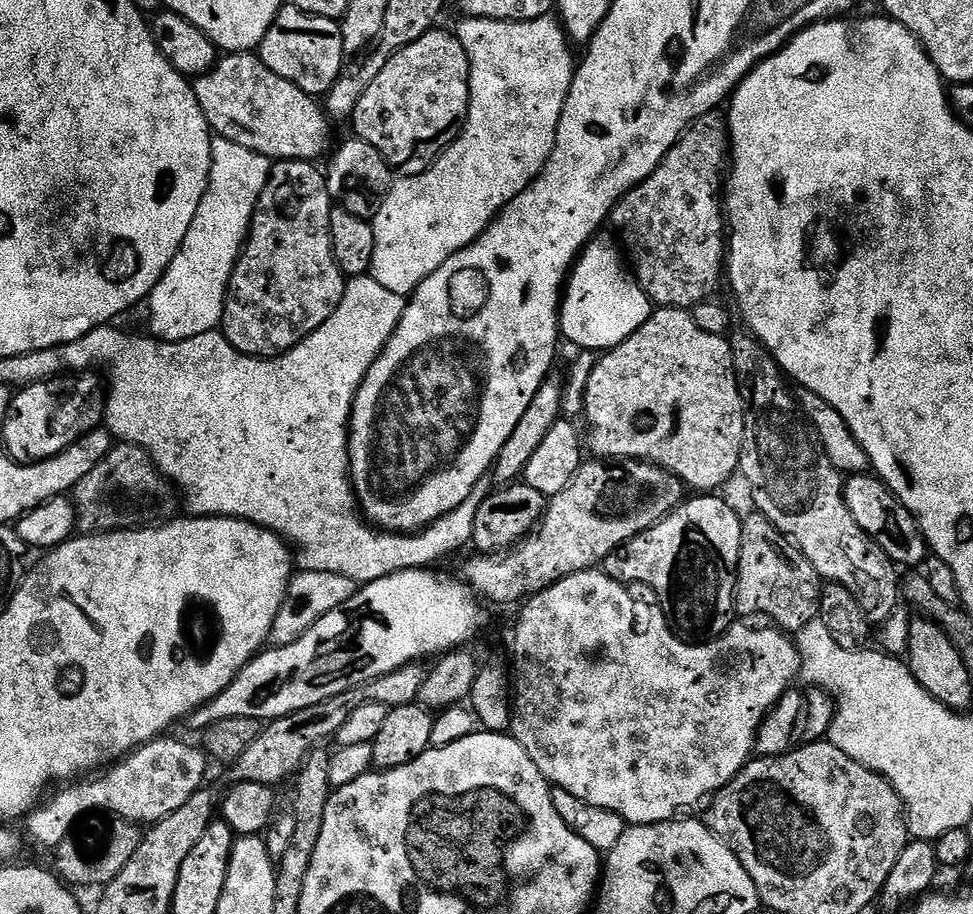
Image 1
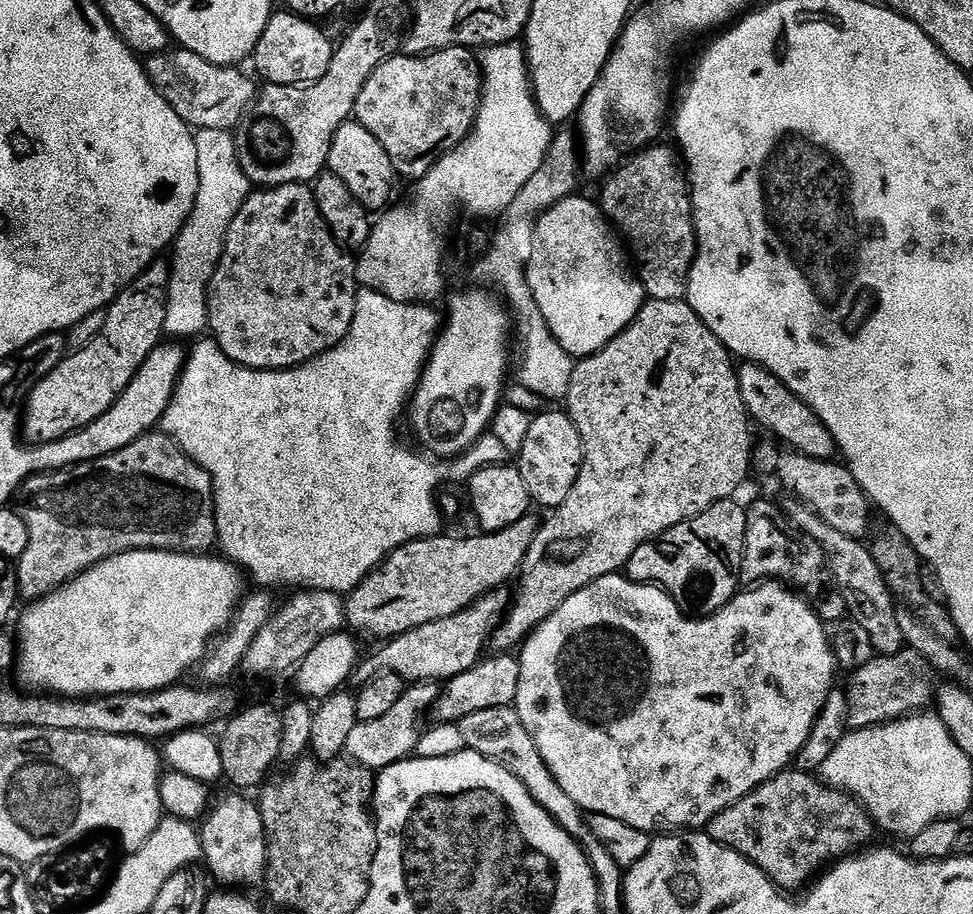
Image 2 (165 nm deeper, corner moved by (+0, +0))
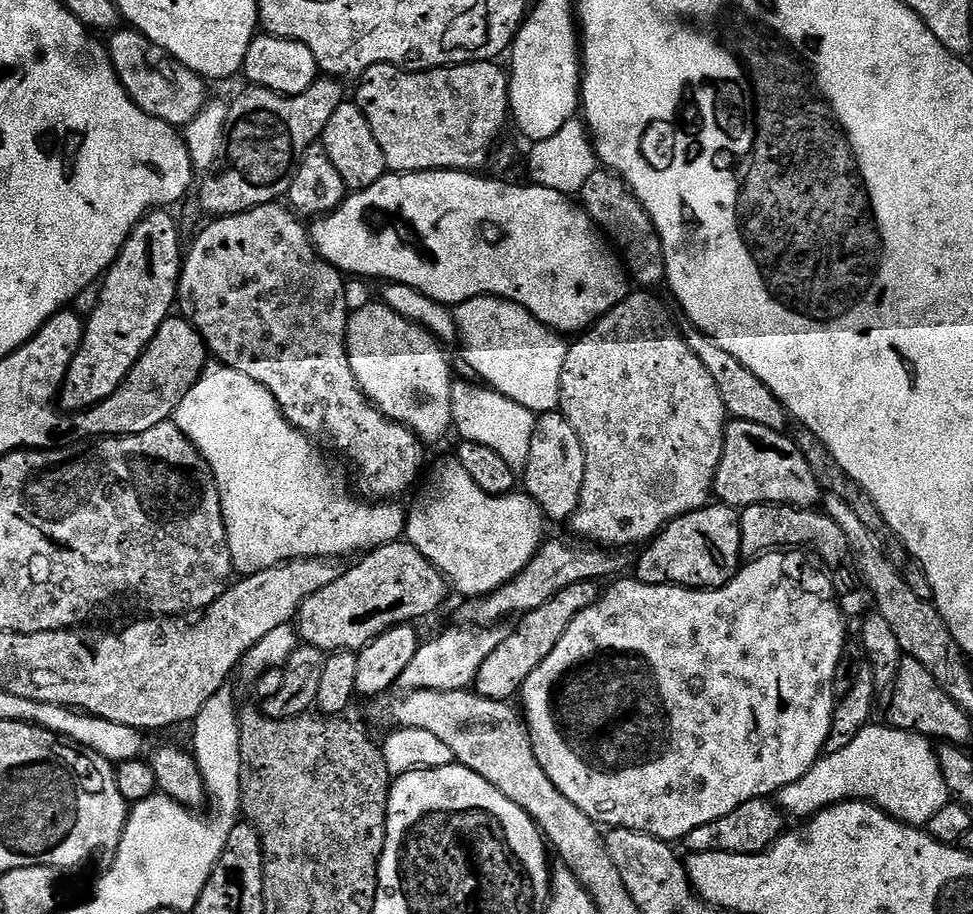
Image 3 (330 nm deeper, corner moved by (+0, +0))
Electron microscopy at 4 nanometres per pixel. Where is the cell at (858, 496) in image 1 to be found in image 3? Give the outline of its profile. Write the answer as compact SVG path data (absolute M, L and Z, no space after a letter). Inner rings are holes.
M732 420L724 431L722 458L718 462L716 477L712 483L715 499L721 504L737 510L743 510L751 504L789 504L795 508L816 508L822 500L820 479L810 470L810 462L802 454L795 439L784 432L775 432L766 426L758 426L758 422Z

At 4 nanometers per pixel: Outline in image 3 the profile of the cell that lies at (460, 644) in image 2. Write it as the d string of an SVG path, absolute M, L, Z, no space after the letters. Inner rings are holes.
M579 539L551 540L541 543L540 551L508 584L503 584L488 596L477 596L463 601L460 608L459 623L474 628L495 628L503 625L507 616L520 618L525 612L538 610L538 606L546 606L554 594L566 590L566 586L574 586L574 582L594 580L604 582L607 576L619 577L633 567L634 560L624 550L613 550L607 546L597 546L591 542L581 542Z

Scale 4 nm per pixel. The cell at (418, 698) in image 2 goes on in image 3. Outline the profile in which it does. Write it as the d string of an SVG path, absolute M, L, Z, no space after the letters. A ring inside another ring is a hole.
M471 626L457 627L457 632L444 632L433 640L425 639L421 643L418 654L414 654L410 666L406 666L400 679L399 687L404 692L418 690L438 690L439 692L459 692L473 683L486 658L502 646L506 635L503 627L474 628Z

